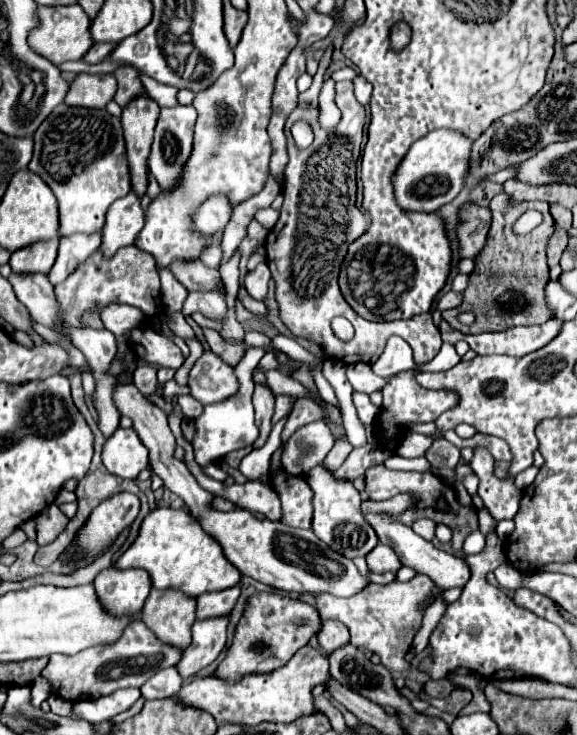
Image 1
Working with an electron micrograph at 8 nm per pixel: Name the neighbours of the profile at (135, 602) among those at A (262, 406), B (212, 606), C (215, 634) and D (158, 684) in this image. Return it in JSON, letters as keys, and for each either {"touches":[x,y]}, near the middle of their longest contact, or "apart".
{"A":"apart","B":"apart","C":"apart","D":"apart"}

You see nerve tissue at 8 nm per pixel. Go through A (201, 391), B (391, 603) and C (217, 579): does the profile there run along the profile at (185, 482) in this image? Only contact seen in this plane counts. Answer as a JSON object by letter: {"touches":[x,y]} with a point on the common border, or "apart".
{"A":"apart","B":{"touches":[342,596]},"C":{"touches":[216,542]}}

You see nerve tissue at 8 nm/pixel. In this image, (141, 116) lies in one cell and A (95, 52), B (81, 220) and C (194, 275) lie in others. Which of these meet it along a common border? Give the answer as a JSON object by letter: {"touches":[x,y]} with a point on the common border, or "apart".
{"A":"apart","B":{"touches":[125,154]},"C":"apart"}

